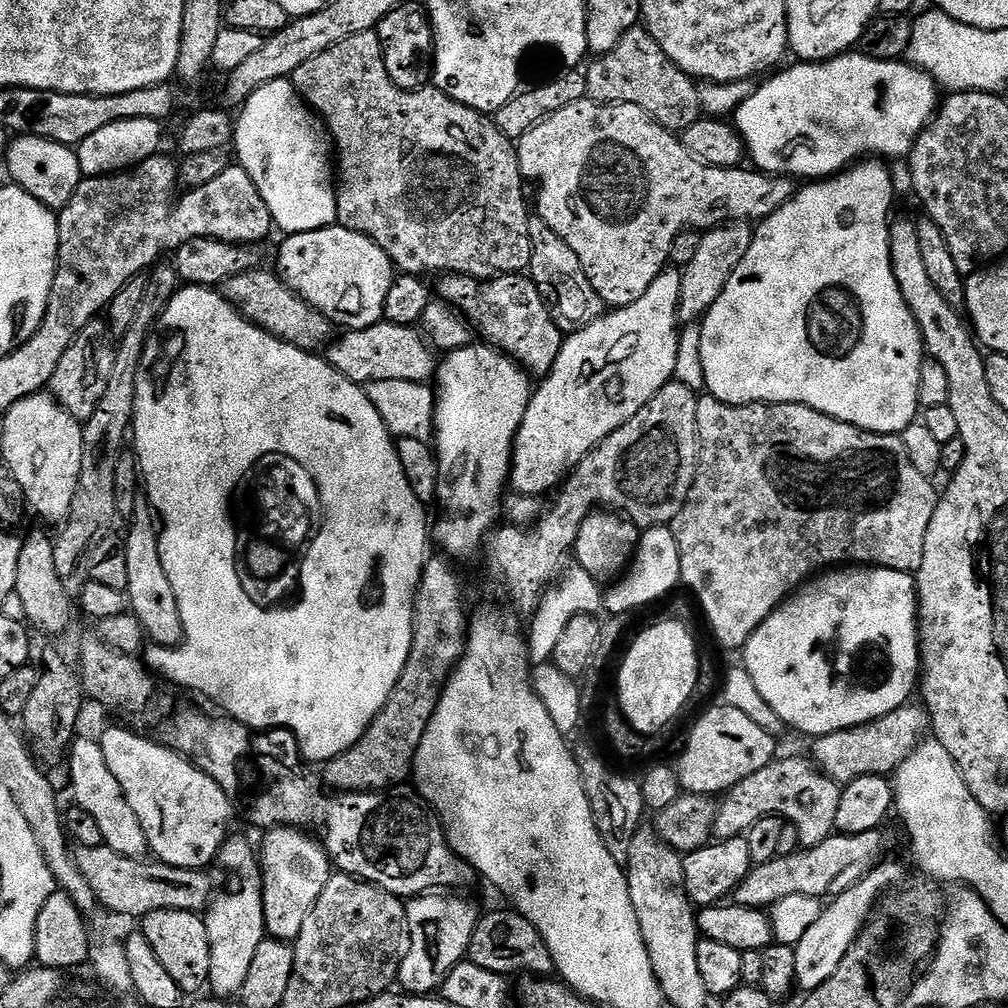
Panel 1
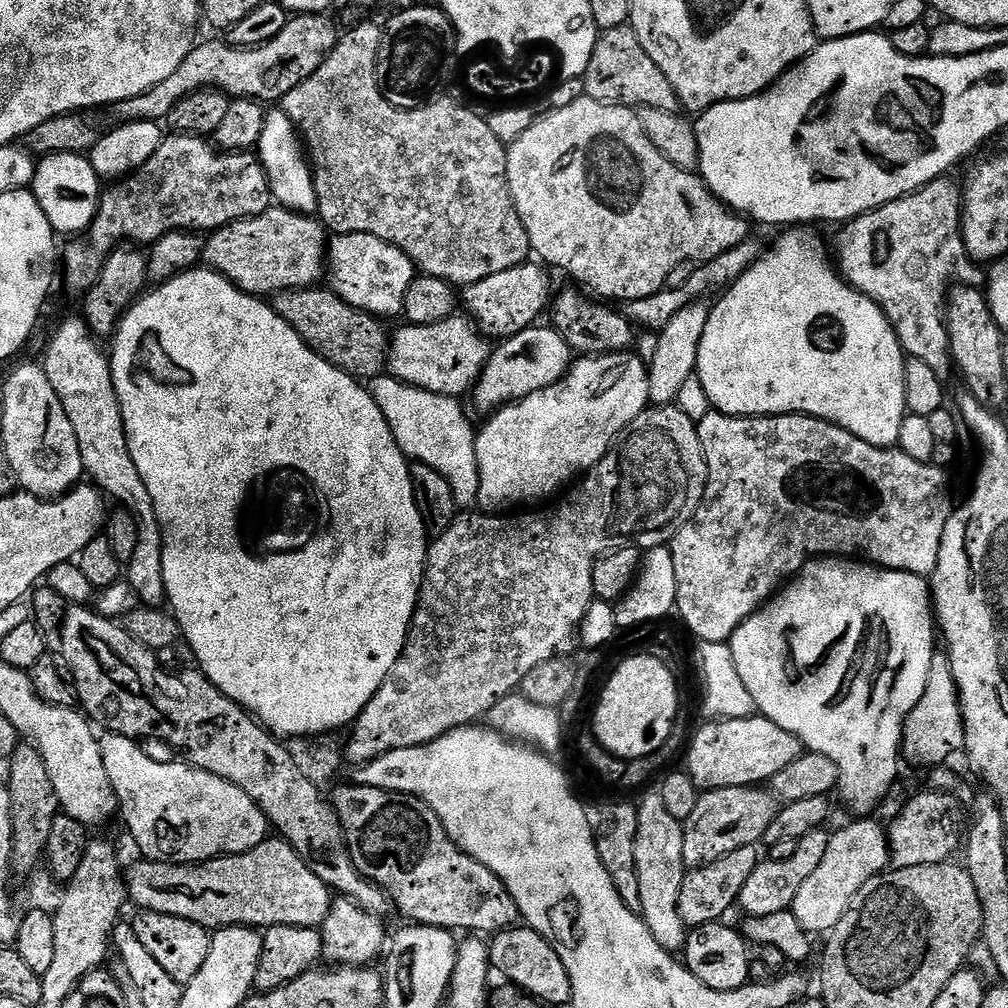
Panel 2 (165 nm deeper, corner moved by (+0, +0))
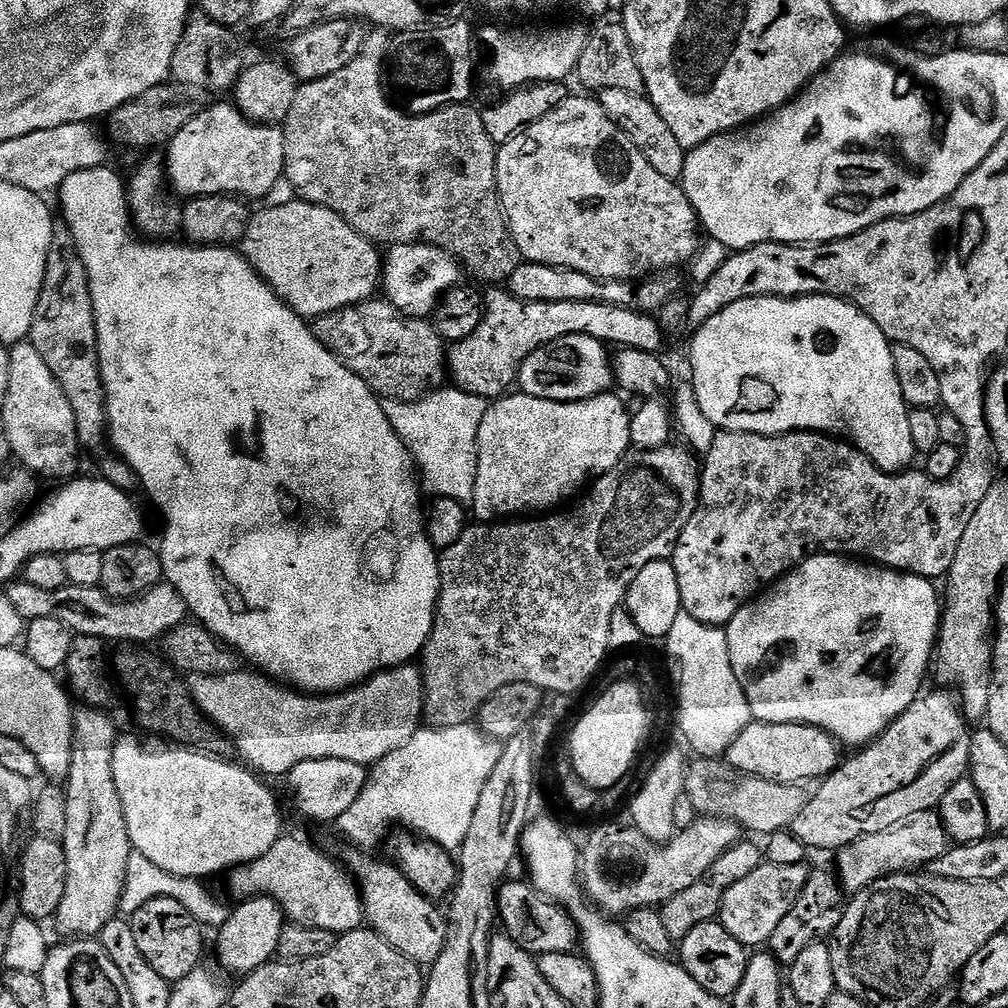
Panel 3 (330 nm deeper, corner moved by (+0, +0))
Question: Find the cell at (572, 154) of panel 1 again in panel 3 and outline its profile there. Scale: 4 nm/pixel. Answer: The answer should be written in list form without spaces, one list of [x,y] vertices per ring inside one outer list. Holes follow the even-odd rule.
[[[576,94],[569,95],[568,99],[562,102],[562,106],[558,106],[554,110],[550,110],[550,114],[546,114],[546,118],[542,118],[538,122],[534,122],[530,127],[519,132],[514,138],[510,138],[506,143],[499,145],[496,153],[496,189],[500,191],[500,204],[504,208],[504,216],[508,219],[508,229],[514,238],[514,242],[518,246],[521,257],[529,264],[545,264],[546,266],[554,266],[555,268],[569,268],[578,274],[586,274],[595,280],[630,280],[638,281],[644,279],[646,276],[652,275],[654,272],[662,272],[665,270],[676,270],[681,266],[679,264],[687,265],[692,257],[696,254],[697,249],[702,243],[702,229],[699,220],[696,219],[696,211],[690,202],[690,198],[686,198],[683,187],[677,181],[665,178],[662,174],[658,174],[658,170],[654,170],[654,166],[650,166],[650,162],[646,162],[642,150],[638,150],[638,146],[634,146],[634,142],[630,142],[630,138],[622,131],[614,121],[608,117],[606,110],[602,110],[599,99],[593,98],[588,94],[580,94],[584,96],[576,96]]]

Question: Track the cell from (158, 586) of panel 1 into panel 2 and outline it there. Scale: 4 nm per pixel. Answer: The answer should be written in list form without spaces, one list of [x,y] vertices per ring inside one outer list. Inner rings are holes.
[[[83,315],[68,316],[53,330],[42,367],[50,378],[50,386],[54,386],[54,394],[58,394],[58,402],[62,402],[62,410],[66,410],[66,418],[70,418],[70,426],[74,426],[87,479],[105,497],[113,496],[120,503],[117,505],[123,506],[138,526],[138,546],[134,546],[134,558],[126,562],[126,582],[143,607],[163,609],[168,598],[166,582],[162,578],[164,539],[150,490],[146,490],[146,482],[142,482],[142,474],[138,474],[138,466],[134,466],[134,458],[130,458],[122,406],[114,390],[112,361],[109,353],[100,349],[100,344],[88,329]]]

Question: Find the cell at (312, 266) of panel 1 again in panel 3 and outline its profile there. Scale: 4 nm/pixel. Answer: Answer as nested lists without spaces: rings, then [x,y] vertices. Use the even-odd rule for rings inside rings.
[[[394,244],[382,260],[382,292],[404,316],[428,320],[438,302],[461,283],[460,263],[446,250],[429,244]]]

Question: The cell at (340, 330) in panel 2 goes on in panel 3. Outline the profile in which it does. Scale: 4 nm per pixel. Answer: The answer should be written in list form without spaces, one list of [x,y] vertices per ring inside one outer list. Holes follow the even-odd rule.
[[[373,298],[371,300],[363,300],[361,304],[355,304],[349,308],[343,308],[325,316],[319,316],[314,321],[314,331],[318,342],[322,342],[322,346],[326,346],[326,350],[330,350],[330,354],[334,354],[334,358],[338,358],[342,362],[342,366],[346,366],[354,374],[358,374],[358,378],[362,378],[362,382],[366,382],[366,386],[370,386],[372,391],[384,400],[420,400],[424,396],[427,396],[429,392],[439,389],[445,383],[446,342],[437,334],[436,325],[428,320],[419,320],[413,316],[402,315],[393,304],[388,303],[387,299]]]

